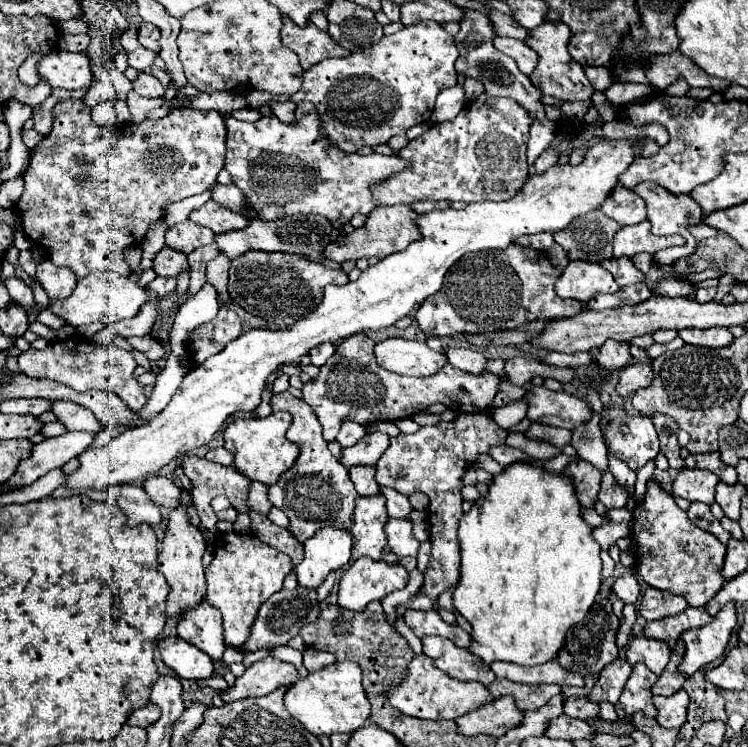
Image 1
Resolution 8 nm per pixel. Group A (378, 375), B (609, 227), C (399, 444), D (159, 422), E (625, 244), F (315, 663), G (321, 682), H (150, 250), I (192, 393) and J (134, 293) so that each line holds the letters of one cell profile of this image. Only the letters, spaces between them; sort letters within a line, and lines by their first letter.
A
B
C
D I
E
F
G
H
J

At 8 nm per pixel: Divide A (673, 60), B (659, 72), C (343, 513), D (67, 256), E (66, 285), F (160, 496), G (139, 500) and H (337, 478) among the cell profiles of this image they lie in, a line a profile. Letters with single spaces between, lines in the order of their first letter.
A B
C H
D
E
F
G

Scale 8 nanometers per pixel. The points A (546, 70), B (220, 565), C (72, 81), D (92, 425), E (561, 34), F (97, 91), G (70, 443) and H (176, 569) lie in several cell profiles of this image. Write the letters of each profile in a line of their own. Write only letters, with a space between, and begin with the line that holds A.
A E
B
C
D
F
G
H

